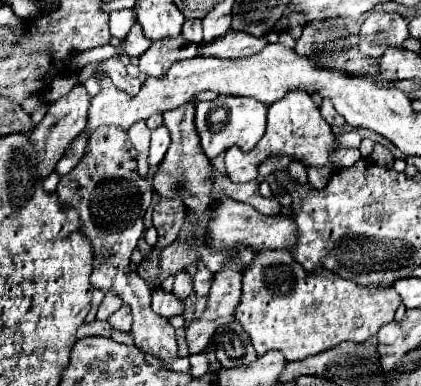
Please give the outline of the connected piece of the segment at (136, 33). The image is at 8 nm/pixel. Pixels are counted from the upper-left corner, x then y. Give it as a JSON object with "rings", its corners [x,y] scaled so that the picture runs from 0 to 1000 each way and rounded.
{"rings":[[[323,57],[323,62],[309,73],[309,83],[304,83],[304,93],[299,93],[295,114],[290,114],[290,135],[295,135],[299,145],[337,145],[337,140],[356,124],[356,114],[361,114],[361,109],[352,109],[352,104],[342,98],[342,83],[333,78],[333,62]]]}

